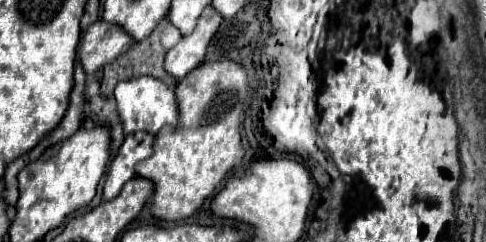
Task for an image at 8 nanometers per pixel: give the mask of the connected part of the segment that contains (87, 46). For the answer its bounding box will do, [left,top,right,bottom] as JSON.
[78,20,132,74]

